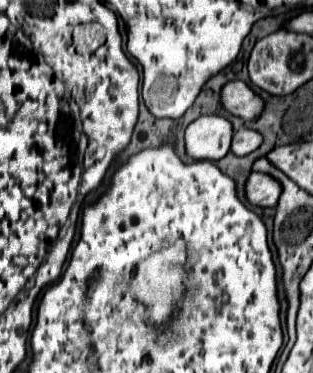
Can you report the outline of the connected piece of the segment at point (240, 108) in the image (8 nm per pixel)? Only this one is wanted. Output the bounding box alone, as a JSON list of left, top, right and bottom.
[220,80,260,122]

